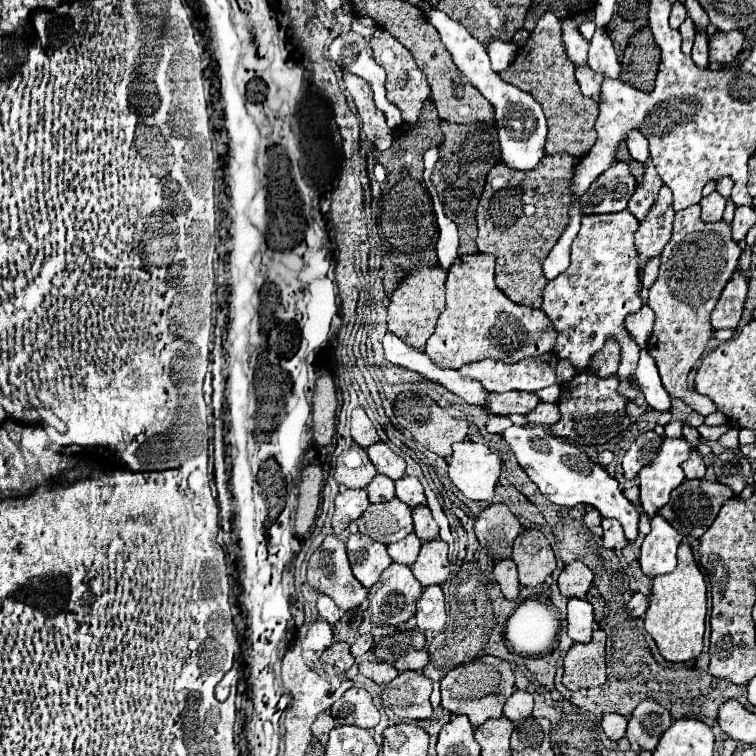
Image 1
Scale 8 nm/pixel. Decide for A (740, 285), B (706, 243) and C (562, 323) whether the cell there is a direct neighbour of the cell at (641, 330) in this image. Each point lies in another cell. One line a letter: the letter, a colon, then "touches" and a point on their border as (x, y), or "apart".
A: apart
B: touches (653, 324)
C: touches (628, 331)

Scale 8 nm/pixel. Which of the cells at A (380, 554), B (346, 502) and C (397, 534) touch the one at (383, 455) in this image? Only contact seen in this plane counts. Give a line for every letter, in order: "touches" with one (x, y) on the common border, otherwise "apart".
A: apart
B: apart
C: apart

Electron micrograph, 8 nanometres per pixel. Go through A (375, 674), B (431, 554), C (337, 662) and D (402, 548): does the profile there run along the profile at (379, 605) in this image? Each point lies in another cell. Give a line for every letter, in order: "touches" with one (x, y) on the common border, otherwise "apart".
A: apart
B: touches (415, 577)
C: apart
D: touches (402, 563)

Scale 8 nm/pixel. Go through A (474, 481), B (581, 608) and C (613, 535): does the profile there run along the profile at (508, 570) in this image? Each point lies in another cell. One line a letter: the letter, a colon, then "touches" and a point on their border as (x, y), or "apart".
A: apart
B: apart
C: apart

